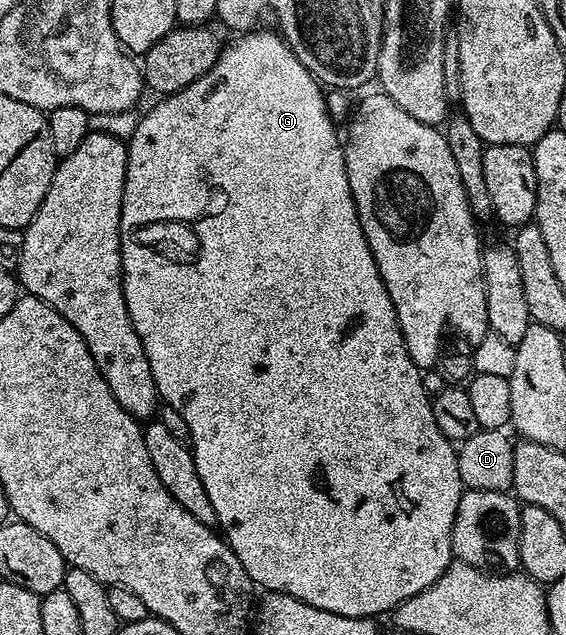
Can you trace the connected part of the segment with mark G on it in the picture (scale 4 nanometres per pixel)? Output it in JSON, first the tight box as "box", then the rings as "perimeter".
{"box":[120,30,466,618],"perimeter":[[[253,30],[237,35],[233,39],[236,41],[229,48],[225,47],[221,51],[216,65],[209,72],[202,74],[202,78],[190,82],[190,86],[157,99],[160,101],[137,122],[132,137],[127,137],[128,165],[126,166],[126,182],[122,194],[122,214],[120,215],[120,270],[124,278],[126,310],[130,314],[130,322],[148,355],[150,374],[154,374],[157,397],[164,404],[174,406],[174,410],[178,410],[178,414],[182,414],[182,418],[186,418],[194,466],[198,466],[198,478],[202,478],[202,486],[206,486],[206,494],[210,497],[210,503],[214,505],[216,524],[224,539],[234,550],[238,562],[242,562],[253,585],[260,587],[261,584],[262,589],[269,592],[284,592],[291,598],[300,599],[304,603],[309,603],[310,606],[332,611],[334,614],[376,618],[380,616],[379,612],[391,613],[402,602],[414,598],[414,594],[426,590],[426,586],[438,582],[438,578],[442,578],[448,565],[453,563],[454,514],[458,510],[460,495],[466,491],[462,478],[458,474],[458,458],[456,457],[458,448],[453,441],[444,437],[442,430],[438,430],[438,426],[434,422],[432,397],[424,388],[422,370],[418,366],[414,366],[414,362],[406,350],[406,342],[402,338],[402,330],[398,326],[394,302],[390,302],[390,294],[382,282],[376,259],[366,242],[366,234],[362,230],[362,222],[346,174],[344,146],[341,137],[336,137],[337,125],[328,112],[325,89],[320,81],[306,70],[306,66],[302,66],[302,62],[298,62],[298,58],[290,50],[290,46],[284,41],[283,36],[275,31],[272,31],[273,33],[260,31]]]}

